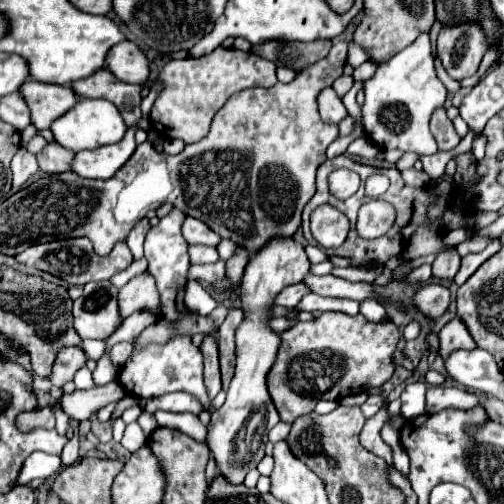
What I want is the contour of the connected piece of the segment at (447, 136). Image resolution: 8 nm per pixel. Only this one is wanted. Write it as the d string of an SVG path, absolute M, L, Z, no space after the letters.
M438 108L434 114L432 114L432 120L430 120L430 130L438 142L438 150L452 150L460 138L452 126L452 122L448 120L446 116L446 110L444 108Z

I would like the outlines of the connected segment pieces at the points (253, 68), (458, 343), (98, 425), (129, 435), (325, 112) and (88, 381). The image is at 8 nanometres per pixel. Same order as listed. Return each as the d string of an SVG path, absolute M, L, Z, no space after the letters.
M216 48L202 58L170 60L160 72L164 82L162 94L156 98L150 114L150 124L160 136L180 138L186 144L202 140L210 128L212 116L224 106L224 102L244 88L270 88L278 82L276 65L251 51L234 48Z
M460 316L450 320L440 330L438 336L440 336L440 356L442 358L446 358L452 350L458 350L458 348L464 348L464 350L476 348L476 342L472 342L472 336L468 334L468 328L464 326L464 322L460 322Z
M92 414L90 424L92 424L94 436L96 436L100 442L110 442L110 440L112 440L112 426L110 426L110 422L100 422L100 420L98 420L98 414Z
M132 422L126 426L126 432L120 444L124 444L124 448L130 452L136 452L140 446L146 444L146 436L142 434L142 428L138 426L138 422Z
M332 88L322 90L322 94L318 96L318 106L320 106L320 118L328 124L340 124L348 116L344 102L336 96Z
M87 366L82 367L74 376L74 383L77 389L85 389L85 387L95 387L92 378L92 372Z

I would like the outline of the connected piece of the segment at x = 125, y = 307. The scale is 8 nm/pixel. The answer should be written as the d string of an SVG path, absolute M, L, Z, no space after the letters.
M142 272L142 274L134 276L126 286L122 286L120 296L118 296L118 304L120 304L120 312L124 318L140 308L150 308L152 312L156 312L158 290L154 286L152 274Z

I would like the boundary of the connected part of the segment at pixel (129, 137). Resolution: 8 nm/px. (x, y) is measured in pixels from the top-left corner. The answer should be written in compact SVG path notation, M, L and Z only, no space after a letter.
M130 126L126 136L112 146L100 146L96 150L84 150L76 154L70 170L80 174L82 178L102 178L102 180L112 178L134 154L136 150L134 134L138 132L138 128L140 126Z

